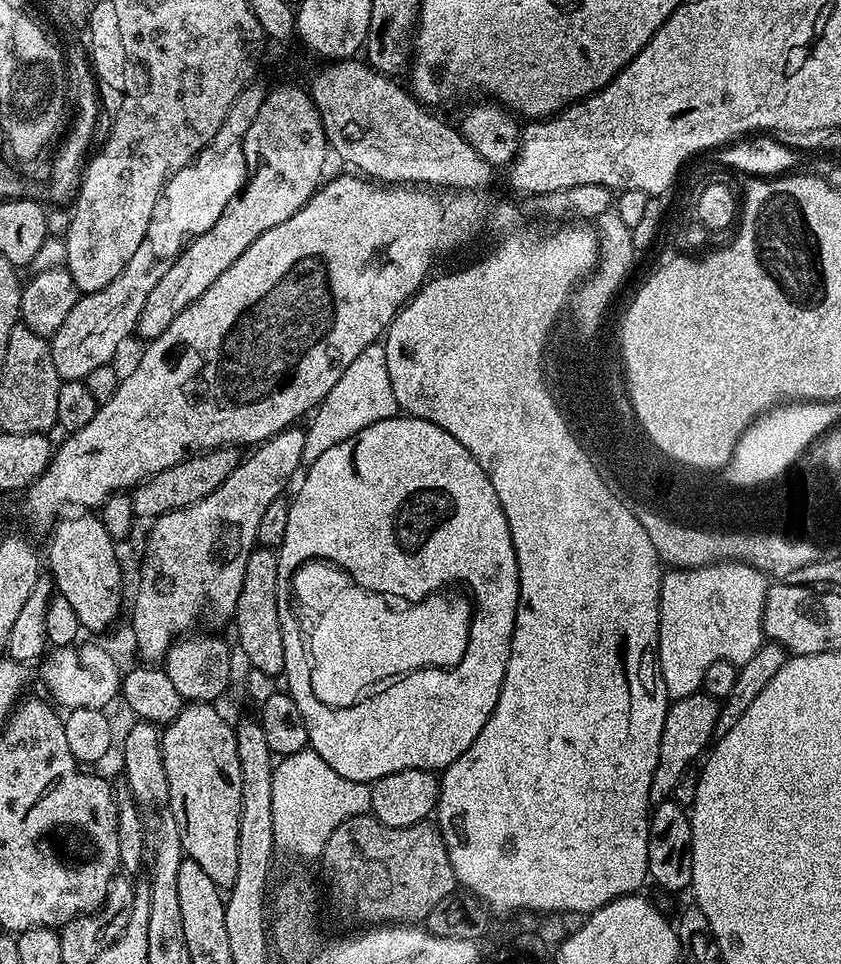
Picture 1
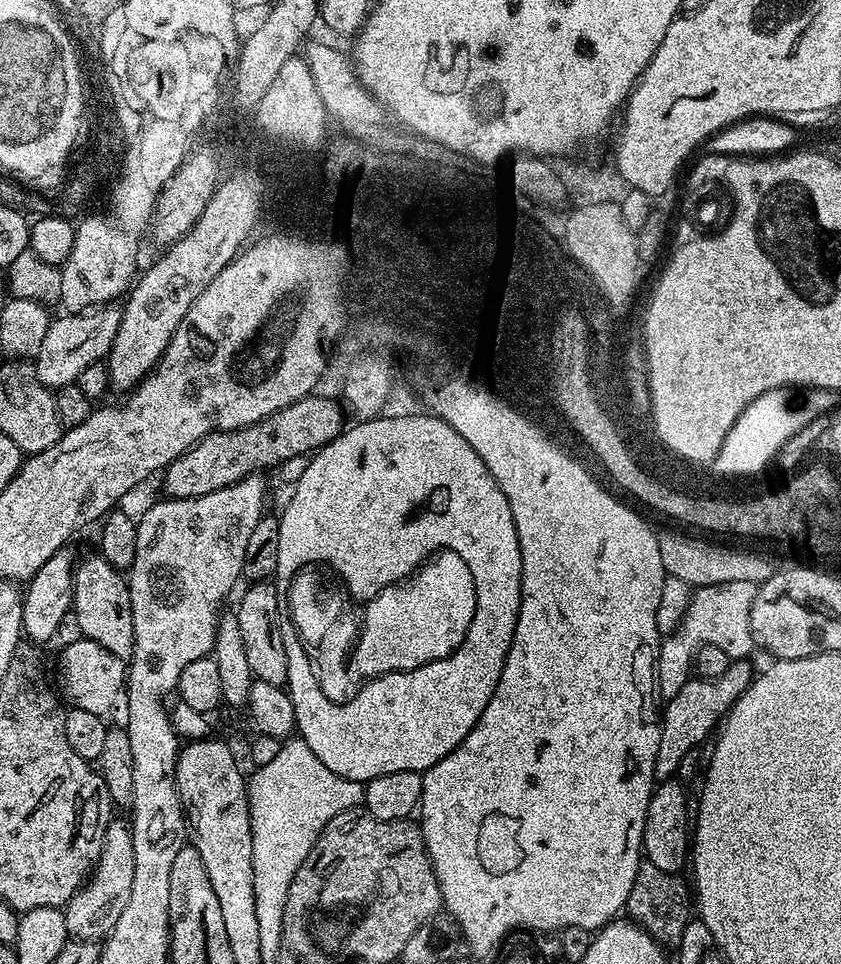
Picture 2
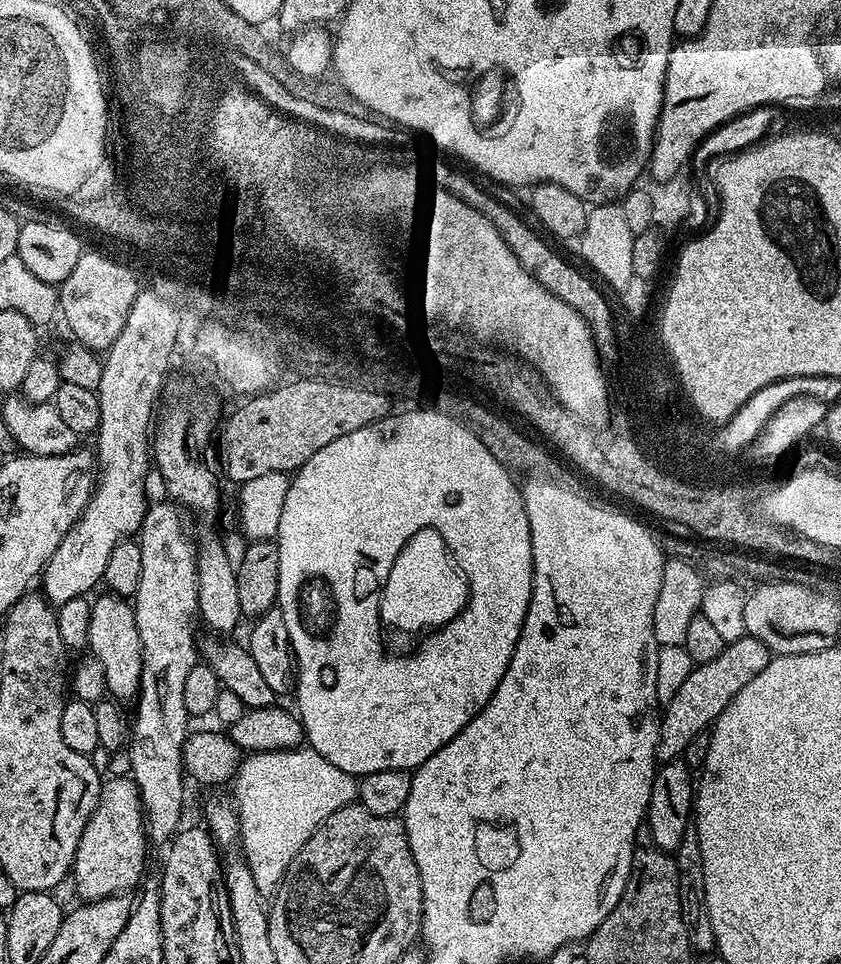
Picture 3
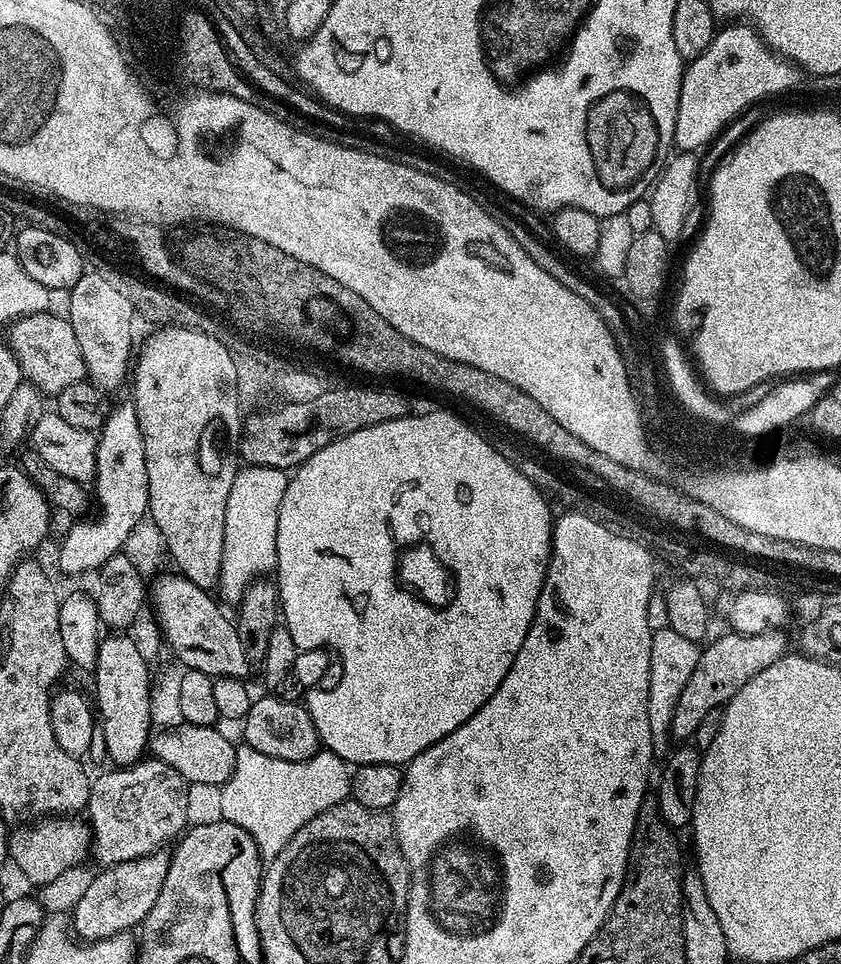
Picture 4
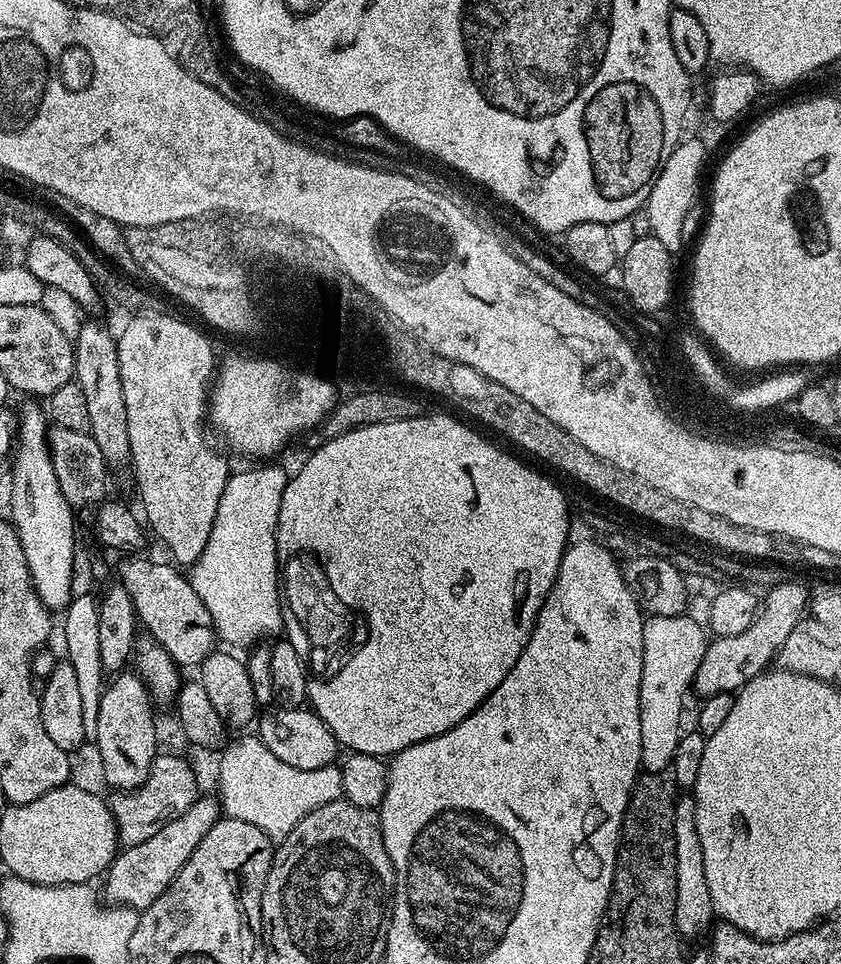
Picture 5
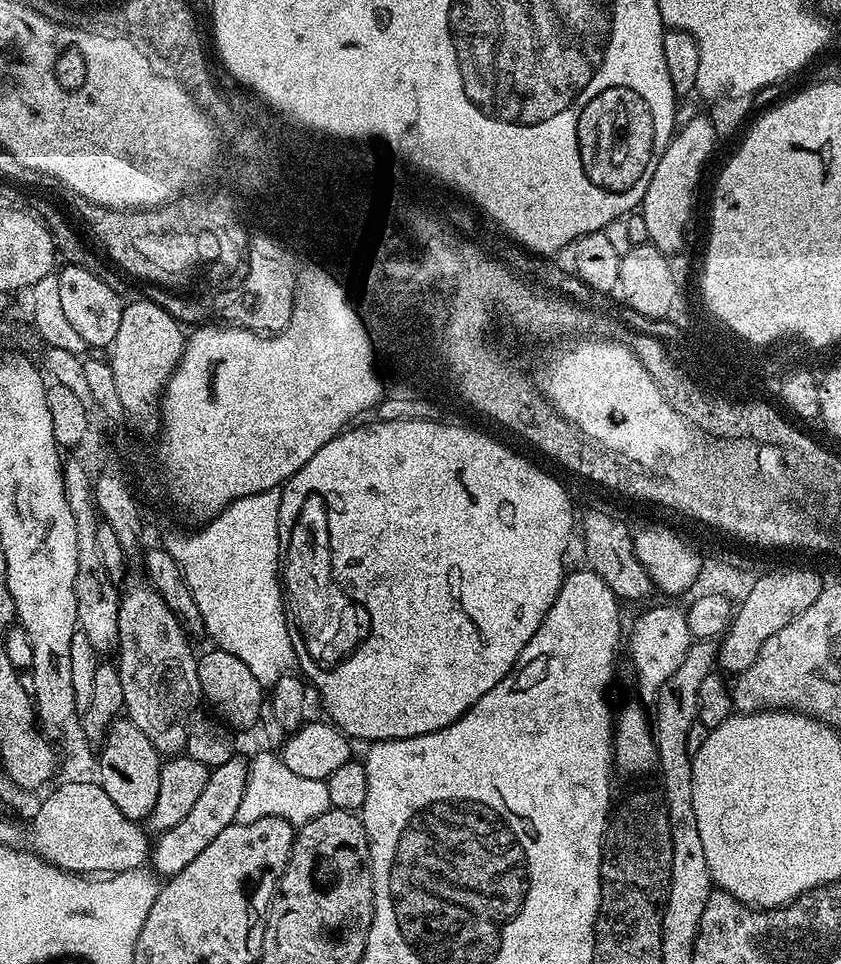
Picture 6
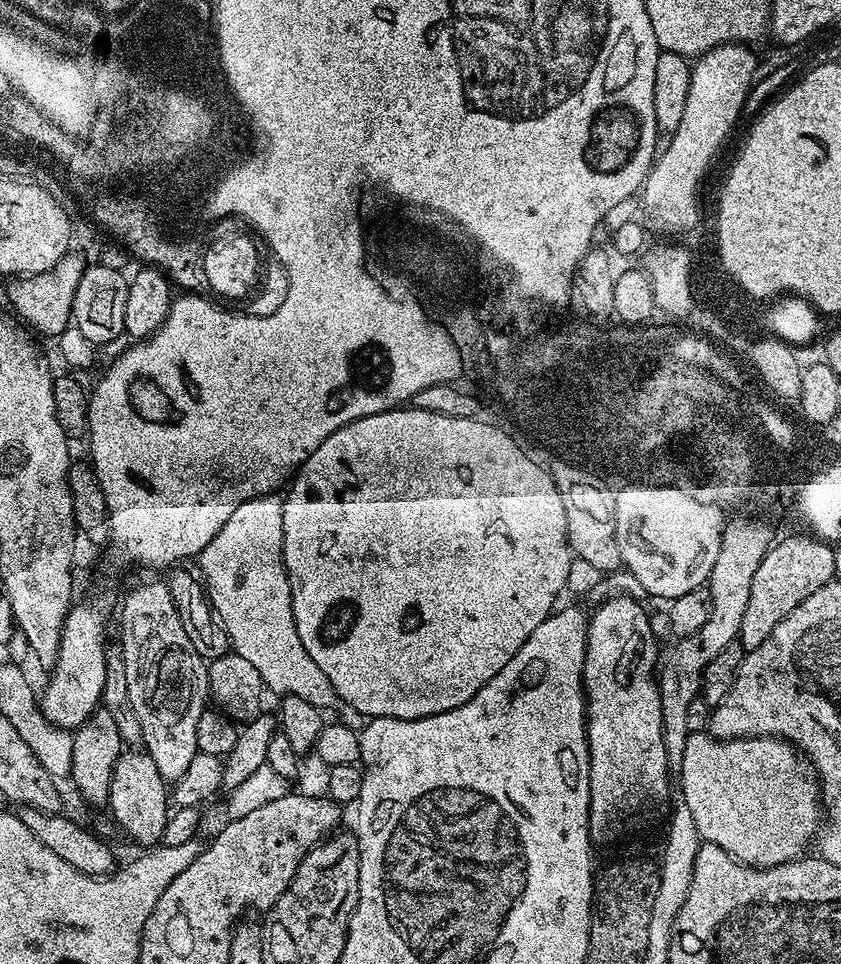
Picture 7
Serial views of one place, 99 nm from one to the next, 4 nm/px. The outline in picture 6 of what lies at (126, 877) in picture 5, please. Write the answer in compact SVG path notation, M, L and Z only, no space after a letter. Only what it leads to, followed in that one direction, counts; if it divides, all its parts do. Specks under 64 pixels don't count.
M232 756L230 762L222 762L222 766L211 769L206 786L202 786L202 794L198 794L194 806L190 806L190 814L186 814L178 826L167 828L155 837L151 845L150 864L161 877L171 878L186 870L186 866L190 866L190 862L194 862L194 858L198 858L198 854L202 854L202 850L206 850L206 846L210 846L210 842L226 830L226 826L237 823L238 805L242 802L248 781L249 761L243 760L242 756Z

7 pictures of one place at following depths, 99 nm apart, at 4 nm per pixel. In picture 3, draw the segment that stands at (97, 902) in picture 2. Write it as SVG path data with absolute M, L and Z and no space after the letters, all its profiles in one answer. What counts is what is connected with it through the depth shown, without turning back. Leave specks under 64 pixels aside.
M124 776L103 781L96 808L78 842L70 880L76 883L76 892L84 902L127 893L132 890L128 888L134 887L136 883L137 887L145 875L144 859L148 856L150 841L146 835L144 804L140 800L135 780Z

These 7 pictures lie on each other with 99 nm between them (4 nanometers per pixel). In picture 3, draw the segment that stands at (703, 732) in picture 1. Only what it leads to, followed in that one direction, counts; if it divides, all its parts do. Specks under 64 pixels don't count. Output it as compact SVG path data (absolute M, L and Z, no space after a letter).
M745 634L740 640L725 643L718 658L705 664L696 664L689 672L686 682L678 687L678 694L674 694L674 698L663 705L660 741L656 747L657 761L679 761L690 746L697 743L696 736L703 737L711 729L722 710L726 710L729 702L738 694L738 690L742 690L746 682L751 682L754 674L762 674L762 670L766 670L769 659L770 653L766 645Z

